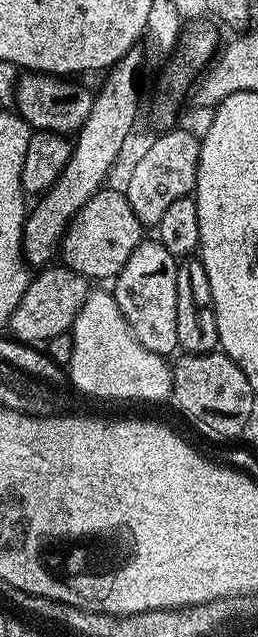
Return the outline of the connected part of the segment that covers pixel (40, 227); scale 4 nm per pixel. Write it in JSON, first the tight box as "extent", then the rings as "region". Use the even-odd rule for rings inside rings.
{"extent":[24,46,144,265],"region":[[[140,46],[129,49],[128,53],[107,69],[98,91],[92,97],[92,106],[86,122],[80,127],[80,131],[75,133],[74,143],[72,144],[72,153],[66,162],[66,166],[61,170],[60,176],[55,184],[47,189],[39,197],[36,205],[31,205],[24,221],[24,258],[29,265],[48,264],[52,259],[57,259],[60,241],[64,238],[64,231],[67,230],[73,218],[90,202],[90,198],[95,192],[99,192],[105,187],[108,175],[112,172],[112,167],[116,164],[116,159],[120,156],[120,151],[124,148],[124,143],[128,140],[128,135],[132,132],[132,127],[136,124],[136,115],[140,112],[140,84],[136,79],[140,76],[140,67],[144,64],[144,52]]]}

